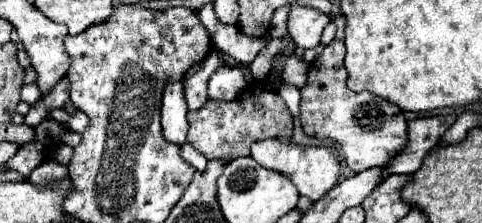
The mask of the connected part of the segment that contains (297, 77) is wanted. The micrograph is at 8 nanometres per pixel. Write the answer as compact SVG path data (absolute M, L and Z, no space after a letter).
M289 56L283 59L283 77L282 81L285 81L293 86L301 88L303 84L307 83L307 72L309 71L309 64L300 59L299 57Z

